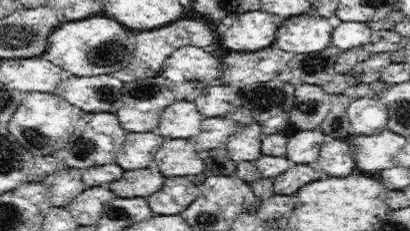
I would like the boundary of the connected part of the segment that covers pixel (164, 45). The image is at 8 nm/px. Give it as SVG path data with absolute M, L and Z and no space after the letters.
M180 19L180 21L173 21L171 24L161 28L135 31L132 35L135 42L135 50L131 63L125 69L120 69L120 71L112 74L112 77L120 79L122 83L159 76L164 60L169 55L172 55L175 49L186 45L203 48L214 43L214 31L206 23L192 21L192 19Z

